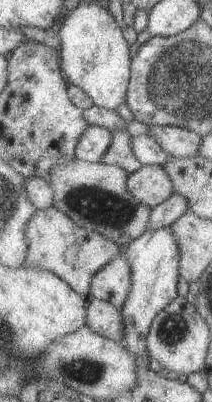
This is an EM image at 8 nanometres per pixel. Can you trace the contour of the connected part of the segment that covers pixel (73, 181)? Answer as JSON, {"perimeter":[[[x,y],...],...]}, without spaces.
{"perimeter":[[[73,159],[67,165],[55,167],[47,183],[53,188],[53,207],[65,213],[79,227],[100,233],[125,249],[146,232],[151,211],[131,195],[125,185],[127,177],[129,174],[121,167]]]}

